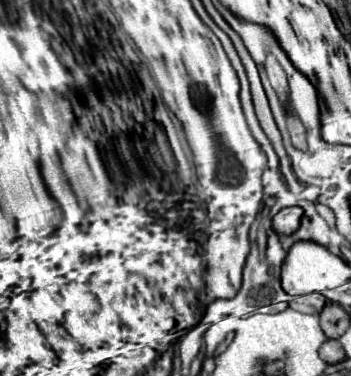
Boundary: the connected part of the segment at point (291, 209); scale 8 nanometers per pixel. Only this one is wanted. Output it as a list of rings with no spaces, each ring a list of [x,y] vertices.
[[[288,206],[288,208],[282,208],[272,218],[272,226],[280,234],[292,234],[300,226],[302,216],[304,216],[304,210],[300,206]]]

